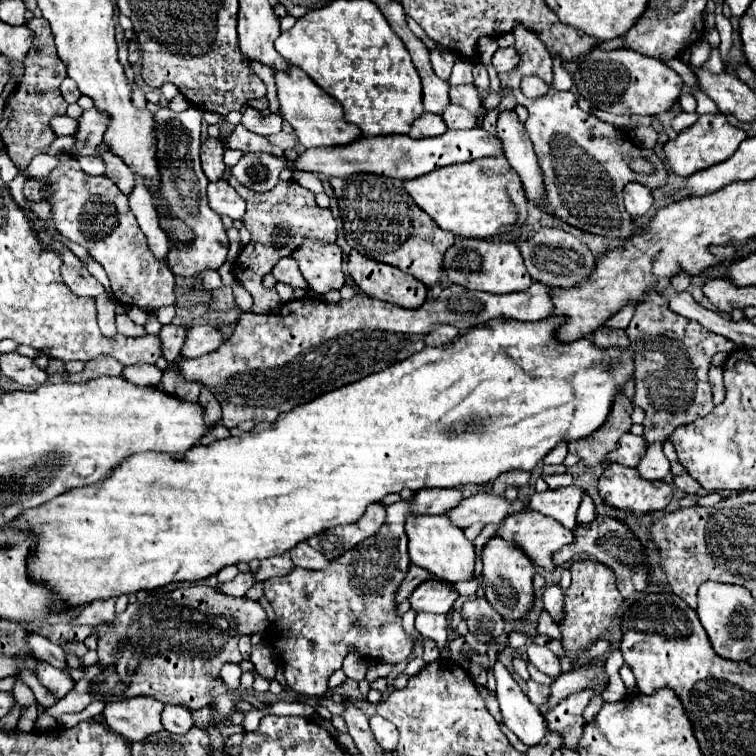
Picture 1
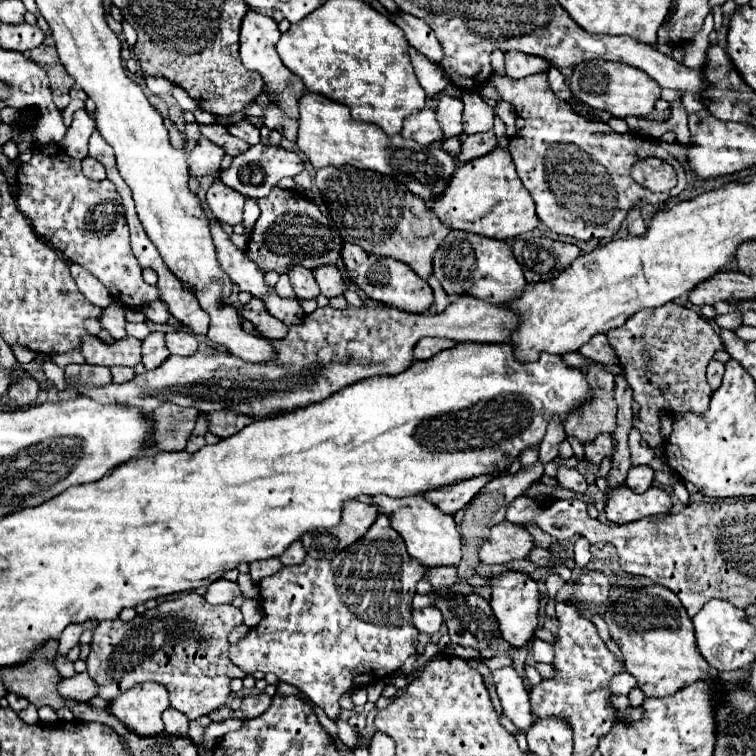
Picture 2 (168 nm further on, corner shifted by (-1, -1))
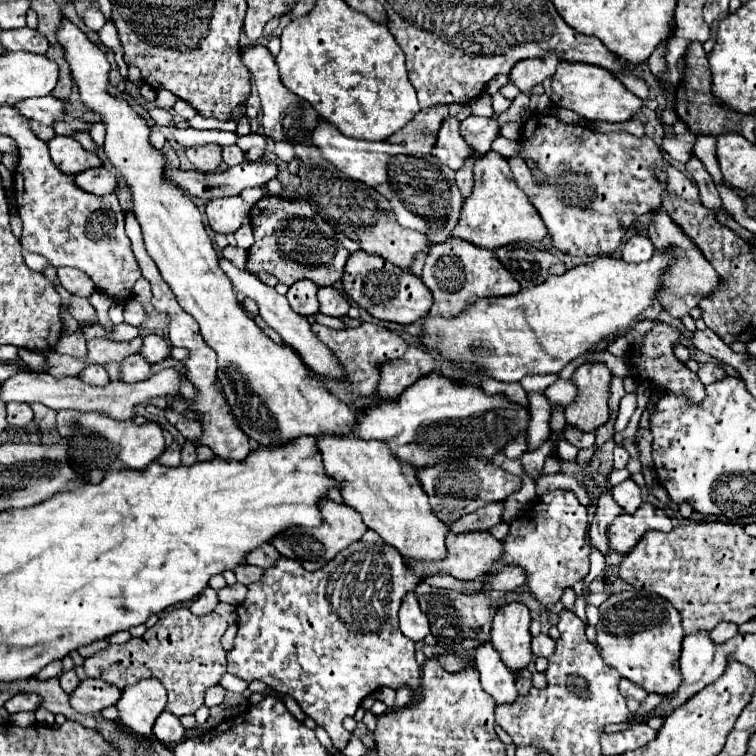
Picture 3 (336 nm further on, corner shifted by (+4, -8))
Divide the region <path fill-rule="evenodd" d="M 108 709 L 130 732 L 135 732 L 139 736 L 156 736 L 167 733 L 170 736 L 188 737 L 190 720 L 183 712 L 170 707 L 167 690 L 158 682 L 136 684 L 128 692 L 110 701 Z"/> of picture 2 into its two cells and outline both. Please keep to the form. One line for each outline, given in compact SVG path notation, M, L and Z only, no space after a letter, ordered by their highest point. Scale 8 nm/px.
M158 682L136 684L110 701L108 709L130 732L139 736L164 733L162 713L170 707L167 690Z
M169 707L162 713L164 733L170 736L188 737L188 725L190 720L176 708Z

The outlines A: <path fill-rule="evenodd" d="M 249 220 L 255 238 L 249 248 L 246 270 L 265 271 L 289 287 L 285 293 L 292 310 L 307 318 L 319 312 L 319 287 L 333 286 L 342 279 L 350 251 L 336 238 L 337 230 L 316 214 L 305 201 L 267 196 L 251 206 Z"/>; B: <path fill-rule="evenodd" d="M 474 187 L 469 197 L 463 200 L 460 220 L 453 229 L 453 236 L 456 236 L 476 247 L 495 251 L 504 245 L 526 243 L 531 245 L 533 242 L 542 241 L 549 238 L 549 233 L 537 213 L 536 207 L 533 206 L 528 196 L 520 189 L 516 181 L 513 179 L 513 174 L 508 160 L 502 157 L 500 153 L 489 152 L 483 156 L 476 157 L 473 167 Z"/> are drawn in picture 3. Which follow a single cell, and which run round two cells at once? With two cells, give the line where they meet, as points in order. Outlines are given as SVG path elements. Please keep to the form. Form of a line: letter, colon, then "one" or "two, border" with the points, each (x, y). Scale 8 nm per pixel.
A: two, border (319, 286), (308, 279), (299, 279), (289, 287)
B: one

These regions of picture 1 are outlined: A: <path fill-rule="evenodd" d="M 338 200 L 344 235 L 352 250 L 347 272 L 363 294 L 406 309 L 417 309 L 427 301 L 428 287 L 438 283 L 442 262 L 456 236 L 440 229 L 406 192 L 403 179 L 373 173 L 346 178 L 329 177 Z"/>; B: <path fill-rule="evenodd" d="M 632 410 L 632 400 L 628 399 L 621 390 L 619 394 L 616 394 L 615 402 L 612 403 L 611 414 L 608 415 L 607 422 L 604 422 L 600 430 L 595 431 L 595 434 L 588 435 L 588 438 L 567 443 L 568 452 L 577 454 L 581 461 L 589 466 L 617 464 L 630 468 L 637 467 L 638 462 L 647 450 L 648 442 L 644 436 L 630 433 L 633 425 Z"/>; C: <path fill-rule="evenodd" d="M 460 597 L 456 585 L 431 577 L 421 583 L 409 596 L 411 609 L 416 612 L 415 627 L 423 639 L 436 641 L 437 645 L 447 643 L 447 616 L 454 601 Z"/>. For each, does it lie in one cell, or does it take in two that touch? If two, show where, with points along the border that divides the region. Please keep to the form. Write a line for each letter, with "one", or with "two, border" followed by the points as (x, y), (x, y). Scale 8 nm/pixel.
A: two, border (352, 249), (355, 248), (375, 260), (396, 266), (418, 278), (427, 287)
B: two, border (629, 432), (626, 432), (618, 440), (615, 449), (606, 457), (605, 463)
C: two, border (417, 614), (420, 611), (445, 614)

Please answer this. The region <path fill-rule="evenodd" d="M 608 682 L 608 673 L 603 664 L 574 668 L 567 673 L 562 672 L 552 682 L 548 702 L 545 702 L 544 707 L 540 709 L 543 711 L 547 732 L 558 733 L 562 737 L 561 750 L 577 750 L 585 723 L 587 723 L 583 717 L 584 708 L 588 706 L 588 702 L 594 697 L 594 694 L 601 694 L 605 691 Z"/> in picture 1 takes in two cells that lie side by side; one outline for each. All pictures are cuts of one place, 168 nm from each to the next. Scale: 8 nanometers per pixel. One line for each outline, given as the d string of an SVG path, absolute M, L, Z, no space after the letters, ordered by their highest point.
M590 665L590 667L579 667L568 671L567 673L560 674L552 682L548 702L545 702L544 707L540 708L546 712L551 707L555 707L559 701L567 698L573 693L579 693L584 689L590 689L595 694L601 694L608 687L608 673L605 665Z
M584 689L562 699L555 707L543 712L547 732L558 733L562 737L561 750L576 751L580 744L584 726L584 708L588 706L595 692Z

